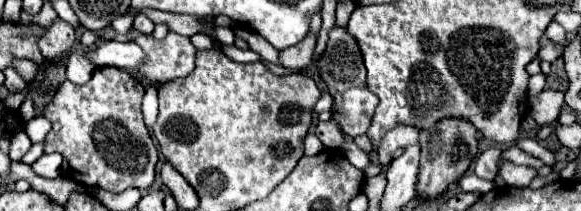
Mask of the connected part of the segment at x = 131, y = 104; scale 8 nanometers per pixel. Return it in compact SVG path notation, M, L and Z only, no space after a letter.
M95 68L91 80L83 86L65 80L43 110L43 116L51 122L43 152L59 152L63 156L61 174L83 186L109 192L149 188L155 180L157 148L143 122L143 94L141 80L121 68Z

